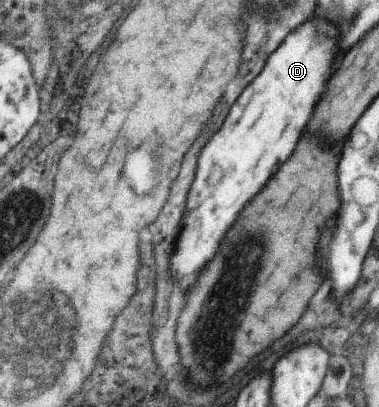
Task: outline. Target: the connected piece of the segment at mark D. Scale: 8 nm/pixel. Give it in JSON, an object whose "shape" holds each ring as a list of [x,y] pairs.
{"shape":[[[312,17],[286,37],[286,45],[282,45],[274,57],[266,59],[260,75],[238,95],[222,127],[210,137],[198,157],[196,179],[190,185],[181,230],[169,259],[171,274],[178,281],[191,281],[204,269],[238,211],[276,171],[276,163],[288,159],[324,91],[336,57],[336,27],[320,17]]]}

